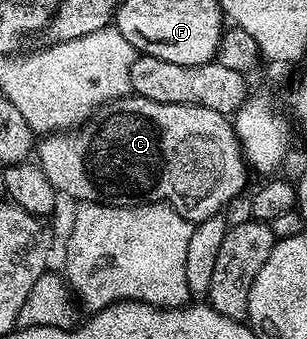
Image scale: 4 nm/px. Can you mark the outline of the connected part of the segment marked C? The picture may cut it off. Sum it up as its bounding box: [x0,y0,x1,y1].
[35,95,251,221]

